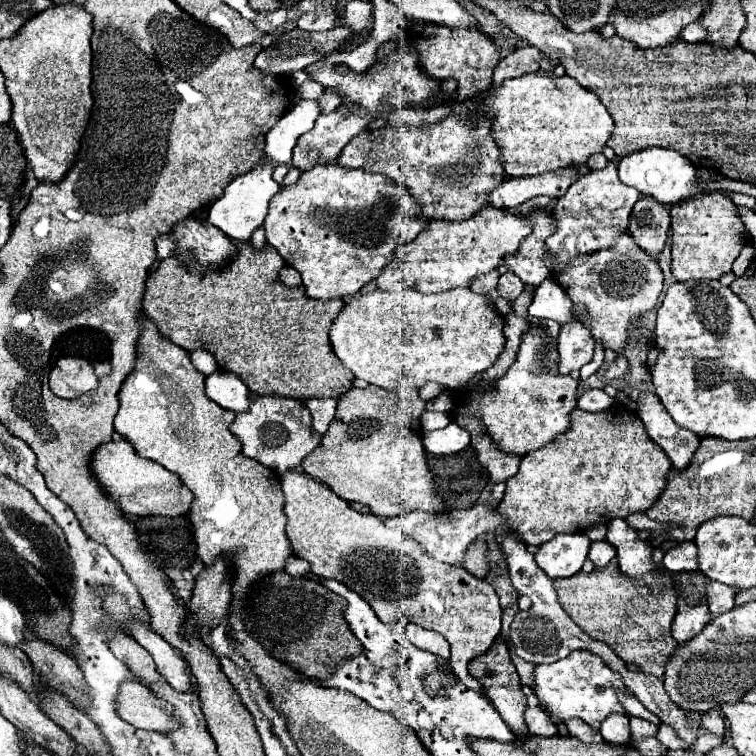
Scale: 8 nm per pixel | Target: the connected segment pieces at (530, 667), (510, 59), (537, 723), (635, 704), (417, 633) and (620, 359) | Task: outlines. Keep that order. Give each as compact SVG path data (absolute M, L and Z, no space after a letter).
M510 650L510 656L520 677L521 684L533 686L535 665L522 660L512 650Z
M520 46L514 48L514 52L506 54L500 64L494 70L494 86L502 84L506 78L512 76L522 76L528 72L538 72L540 70L540 62L544 60L542 52L536 50L534 46Z
M526 706L524 720L526 720L526 726L528 726L530 734L536 734L536 736L554 736L554 734L558 734L558 728L552 722L550 714L546 714L546 710L540 708L540 706Z
M624 696L622 698L622 704L624 704L624 708L626 708L626 712L630 714L630 716L638 716L638 718L644 718L644 720L648 720L648 722L652 722L652 724L656 724L656 726L660 726L660 720L658 720L658 716L656 714L652 714L650 710L646 710L634 696L632 698L628 698L628 696Z
M408 624L408 626L406 626L406 636L408 636L408 640L410 640L414 646L418 646L420 650L432 652L432 654L448 660L448 656L450 656L450 646L448 646L448 642L446 642L440 634L434 634L434 632L430 632L430 630L424 630L424 628L416 626L416 624Z
M618 354L610 364L606 364L606 368L604 370L600 370L598 374L602 376L602 380L604 382L612 382L612 380L618 380L618 378L622 378L624 374L628 374L630 372L630 364L628 364L628 360L626 360L626 356L622 356L622 354Z

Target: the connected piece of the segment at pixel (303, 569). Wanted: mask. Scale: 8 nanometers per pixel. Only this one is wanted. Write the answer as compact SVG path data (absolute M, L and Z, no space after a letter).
M292 556L288 560L288 564L286 564L286 572L290 576L294 576L294 578L302 578L302 576L306 576L310 572L310 564L304 562L304 560L300 560L300 558L296 558L296 556Z

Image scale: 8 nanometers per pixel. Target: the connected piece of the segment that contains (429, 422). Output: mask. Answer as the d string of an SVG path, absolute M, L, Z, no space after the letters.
M422 412L420 416L422 430L438 430L438 428L446 428L448 424L450 424L450 416L444 412Z

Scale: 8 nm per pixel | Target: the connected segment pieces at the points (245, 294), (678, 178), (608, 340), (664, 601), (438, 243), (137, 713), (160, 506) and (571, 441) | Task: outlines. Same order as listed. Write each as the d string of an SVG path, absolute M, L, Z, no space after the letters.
M230 238L234 246L238 246L238 254L234 254L234 262L224 266L222 270L198 270L194 262L190 266L182 266L176 256L170 256L158 264L146 278L144 292L144 316L152 320L168 340L178 344L180 348L194 352L198 348L210 352L220 370L234 372L246 382L246 386L260 396L292 396L298 400L306 398L328 398L342 390L352 388L350 370L338 362L328 330L334 318L344 308L342 300L314 300L304 294L304 288L284 286L278 278L284 260L280 254L266 244L262 250L254 248L250 242L238 242Z
M648 148L642 152L628 154L628 158L620 160L618 174L624 184L640 190L644 196L656 198L666 206L672 206L686 198L694 198L696 194L702 194L702 190L694 186L696 168L686 158L682 158L682 154L668 148Z
M626 234L618 238L616 246L580 256L570 262L562 274L554 274L552 278L566 290L572 302L588 308L584 320L592 328L594 340L602 340L604 348L614 352L620 352L626 346L630 330L638 324L640 316L656 304L664 282L658 260L650 258L650 254L646 254L634 238Z
M616 560L606 568L596 568L588 574L578 572L570 578L554 580L558 602L584 634L606 642L626 664L662 678L664 668L678 646L670 636L670 626L676 616L674 592L666 588L660 594L654 594L642 582L634 582L620 570L614 570L614 566Z
M486 206L464 222L434 220L412 242L396 250L394 260L376 278L376 284L386 292L418 290L422 294L438 294L460 286L468 288L474 278L500 268L506 254L516 254L520 242L530 232L528 218L494 206Z
M138 680L122 682L116 706L118 706L118 716L136 728L166 732L180 726L180 722L172 718L172 706L156 698L152 690Z
M106 442L98 446L90 458L90 470L108 498L112 498L124 514L134 516L180 516L186 514L192 502L192 492L180 484L176 474L164 466L146 460L126 442Z
M610 408L600 414L574 410L568 432L522 458L518 474L506 482L498 514L524 544L542 546L558 534L576 534L594 524L646 512L664 490L670 468L670 458L646 434L636 412L628 408Z

